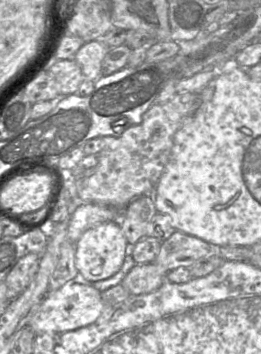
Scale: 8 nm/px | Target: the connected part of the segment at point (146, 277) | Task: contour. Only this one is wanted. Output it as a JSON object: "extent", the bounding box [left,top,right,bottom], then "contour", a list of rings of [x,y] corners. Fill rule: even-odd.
{"extent":[121,263,166,295],"contour":[[[155,263],[138,264],[125,275],[121,285],[132,295],[151,293],[166,282],[166,273]]]}

